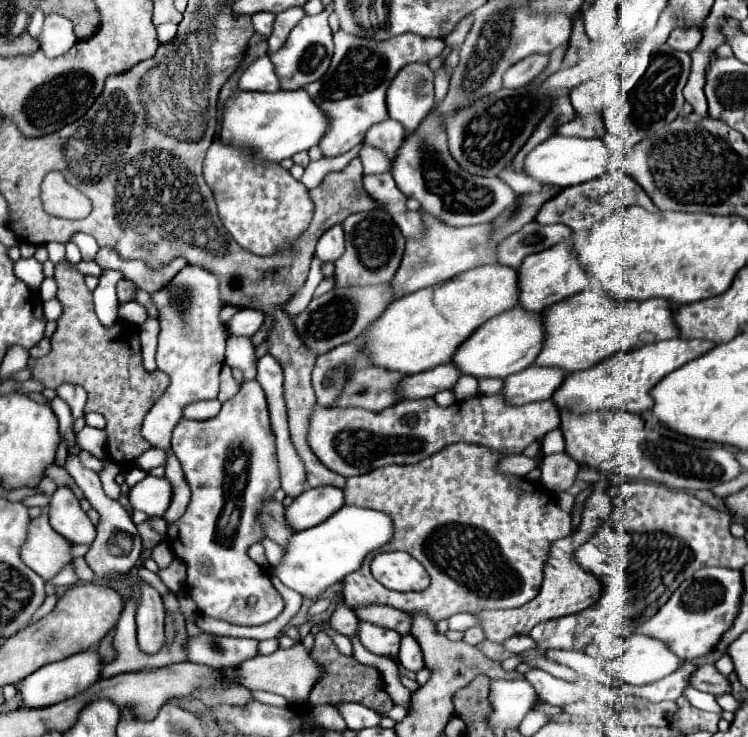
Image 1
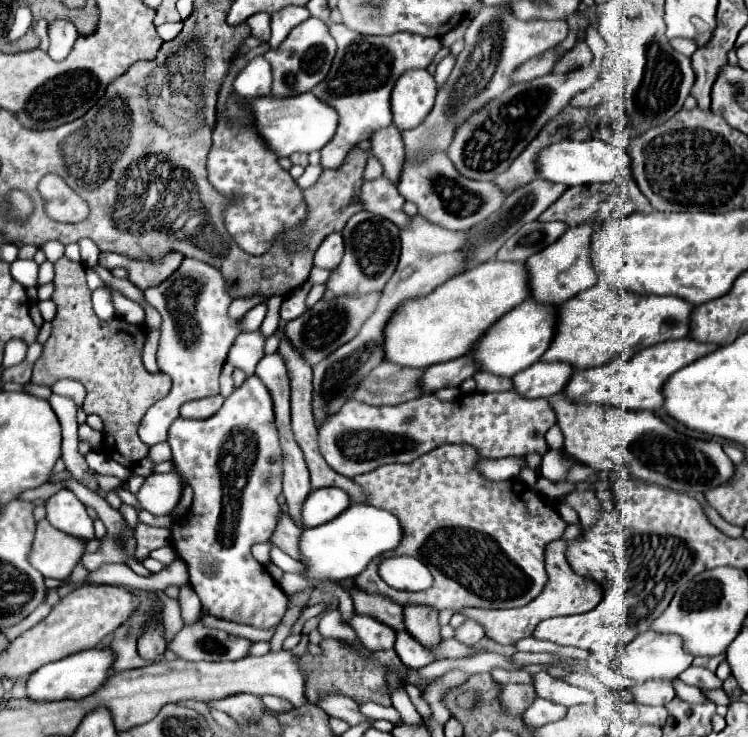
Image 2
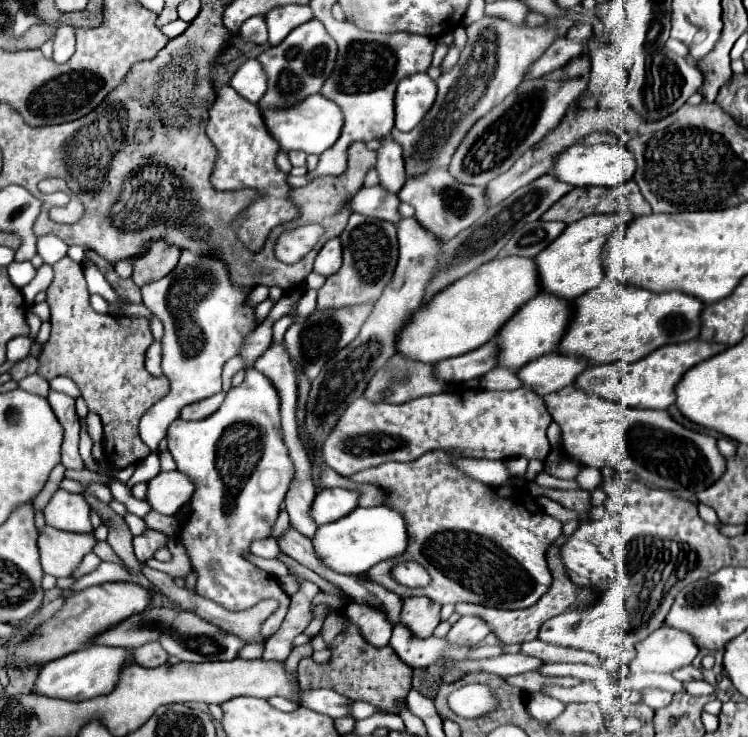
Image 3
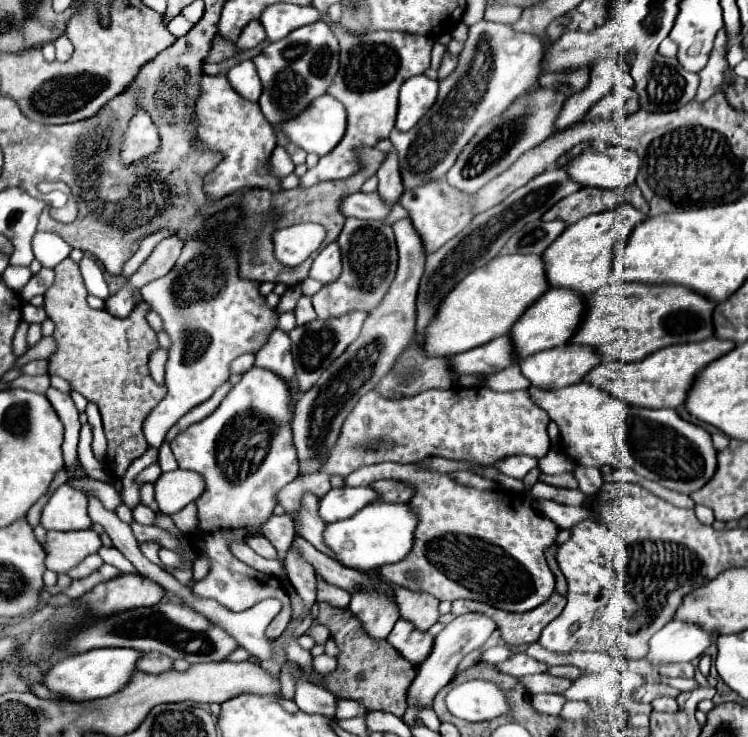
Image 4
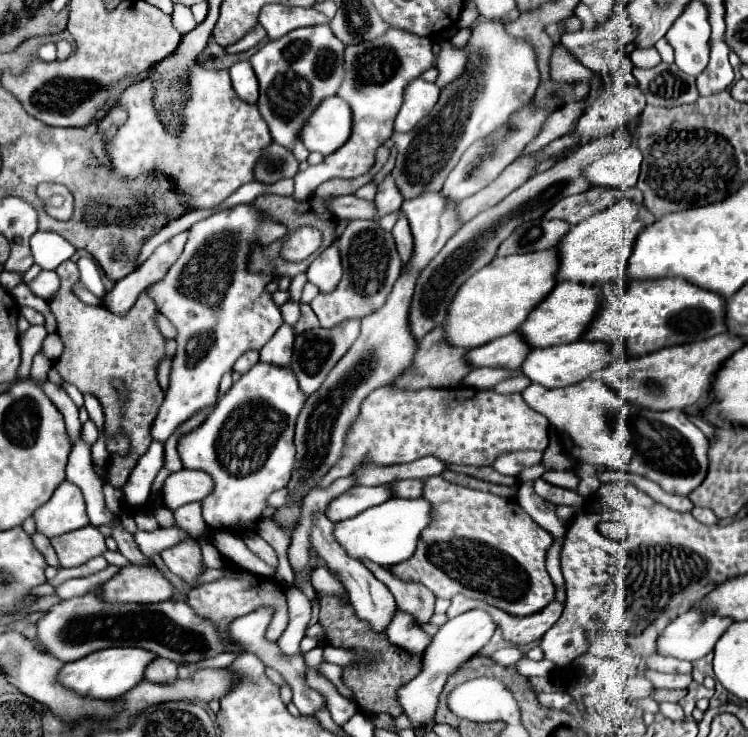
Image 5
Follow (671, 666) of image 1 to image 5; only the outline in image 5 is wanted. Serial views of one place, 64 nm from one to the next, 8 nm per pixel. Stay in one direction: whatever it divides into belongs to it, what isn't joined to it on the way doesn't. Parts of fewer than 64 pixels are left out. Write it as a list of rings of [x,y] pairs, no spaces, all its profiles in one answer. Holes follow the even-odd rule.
[[[690,610],[668,624],[664,636],[660,636],[658,654],[674,656],[688,662],[700,660],[708,652],[712,652],[716,636],[720,636],[730,624],[732,618]]]

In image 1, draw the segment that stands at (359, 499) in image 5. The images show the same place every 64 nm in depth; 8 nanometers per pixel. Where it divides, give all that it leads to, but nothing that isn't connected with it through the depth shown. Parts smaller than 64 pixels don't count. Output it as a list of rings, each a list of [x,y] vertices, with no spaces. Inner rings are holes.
[[[320,486],[310,488],[300,494],[288,508],[286,508],[286,520],[292,524],[292,528],[306,530],[310,526],[316,526],[324,522],[328,516],[332,516],[340,506],[344,506],[344,492],[336,486]]]

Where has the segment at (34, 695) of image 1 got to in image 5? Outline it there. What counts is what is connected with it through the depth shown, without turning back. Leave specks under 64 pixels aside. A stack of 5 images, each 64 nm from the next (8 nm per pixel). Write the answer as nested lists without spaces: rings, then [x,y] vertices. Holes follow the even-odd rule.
[[[104,648],[104,652],[92,652],[84,660],[64,664],[58,672],[58,682],[72,688],[80,696],[90,696],[98,700],[116,700],[128,690],[132,690],[140,680],[144,680],[146,666],[158,656],[144,648]]]

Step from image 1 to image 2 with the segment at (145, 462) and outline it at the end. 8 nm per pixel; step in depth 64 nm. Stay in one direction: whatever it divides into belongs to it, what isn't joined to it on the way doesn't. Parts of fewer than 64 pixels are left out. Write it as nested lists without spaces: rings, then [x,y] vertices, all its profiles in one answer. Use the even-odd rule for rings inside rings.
[[[168,442],[158,443],[152,446],[147,457],[155,464],[160,464],[160,462],[164,462],[166,460],[171,460],[172,454]]]

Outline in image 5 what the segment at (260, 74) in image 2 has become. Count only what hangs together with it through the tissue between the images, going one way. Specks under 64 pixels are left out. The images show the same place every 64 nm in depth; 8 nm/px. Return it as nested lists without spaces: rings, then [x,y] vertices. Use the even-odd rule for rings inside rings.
[[[238,62],[230,68],[232,88],[234,92],[248,104],[256,104],[258,100],[258,80],[254,76],[254,70],[250,62]]]

